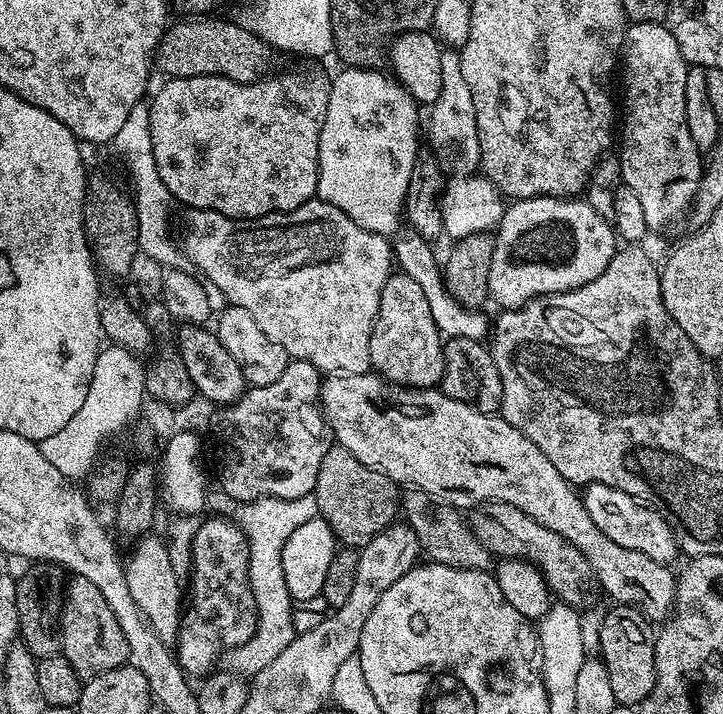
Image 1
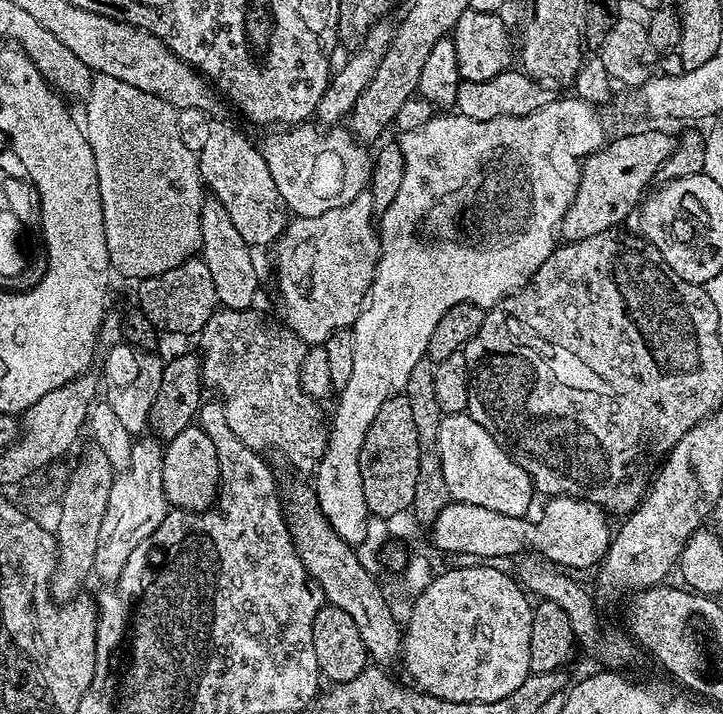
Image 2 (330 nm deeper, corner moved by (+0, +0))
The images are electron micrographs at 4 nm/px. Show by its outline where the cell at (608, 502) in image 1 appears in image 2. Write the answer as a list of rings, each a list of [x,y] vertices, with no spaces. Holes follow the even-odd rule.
[[[467,413],[443,415],[440,419],[436,448],[442,458],[446,486],[453,501],[476,504],[512,517],[525,517],[535,495],[532,480],[500,443]]]

